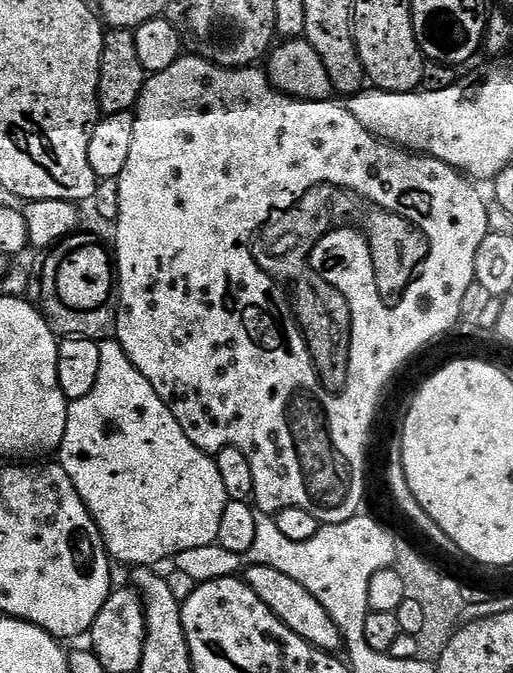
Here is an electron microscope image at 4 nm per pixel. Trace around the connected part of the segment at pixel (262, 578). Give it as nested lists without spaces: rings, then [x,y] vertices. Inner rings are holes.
[[[253,564],[247,572],[246,582],[250,590],[254,590],[254,594],[258,594],[258,598],[266,602],[272,613],[290,630],[294,630],[294,634],[324,652],[336,654],[344,648],[344,636],[338,630],[334,618],[330,618],[326,606],[322,606],[322,602],[318,602],[318,598],[314,598],[314,594],[310,594],[310,590],[306,590],[300,582],[270,565]]]

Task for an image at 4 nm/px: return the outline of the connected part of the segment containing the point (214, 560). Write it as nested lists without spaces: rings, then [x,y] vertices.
[[[104,338],[99,341],[99,345],[102,362],[99,363],[98,382],[86,398],[73,400],[68,405],[66,434],[63,435],[63,442],[60,443],[58,449],[58,463],[66,470],[66,474],[69,474],[70,480],[74,483],[74,488],[78,490],[88,513],[94,518],[95,524],[103,535],[104,545],[107,547],[109,557],[117,563],[120,561],[130,565],[130,568],[152,568],[158,566],[156,564],[170,559],[171,556],[178,555],[179,552],[196,552],[199,548],[203,548],[202,554],[198,554],[194,558],[193,581],[195,583],[216,581],[220,578],[239,575],[241,573],[239,570],[244,564],[243,559],[234,557],[219,544],[216,544],[218,541],[218,526],[222,526],[222,510],[226,510],[229,498],[226,494],[226,486],[222,486],[222,478],[218,475],[218,466],[215,459],[197,441],[186,438],[182,426],[178,426],[178,418],[174,418],[174,414],[158,397],[154,386],[151,386],[150,382],[134,366],[134,362],[130,362],[130,358],[126,354],[126,350],[122,350],[119,340]]]

